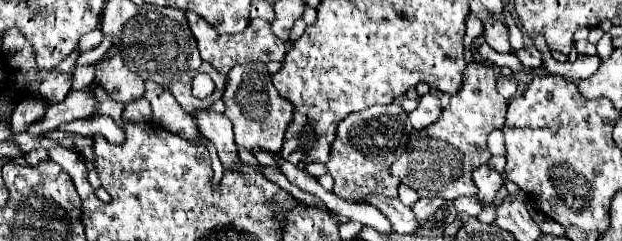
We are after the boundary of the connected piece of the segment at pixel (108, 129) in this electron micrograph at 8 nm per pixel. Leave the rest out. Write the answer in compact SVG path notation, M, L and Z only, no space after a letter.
M92 117L90 121L86 119L76 119L68 125L62 125L64 131L70 133L80 133L80 135L104 135L112 139L112 143L122 143L124 141L124 131L110 119L110 117Z

